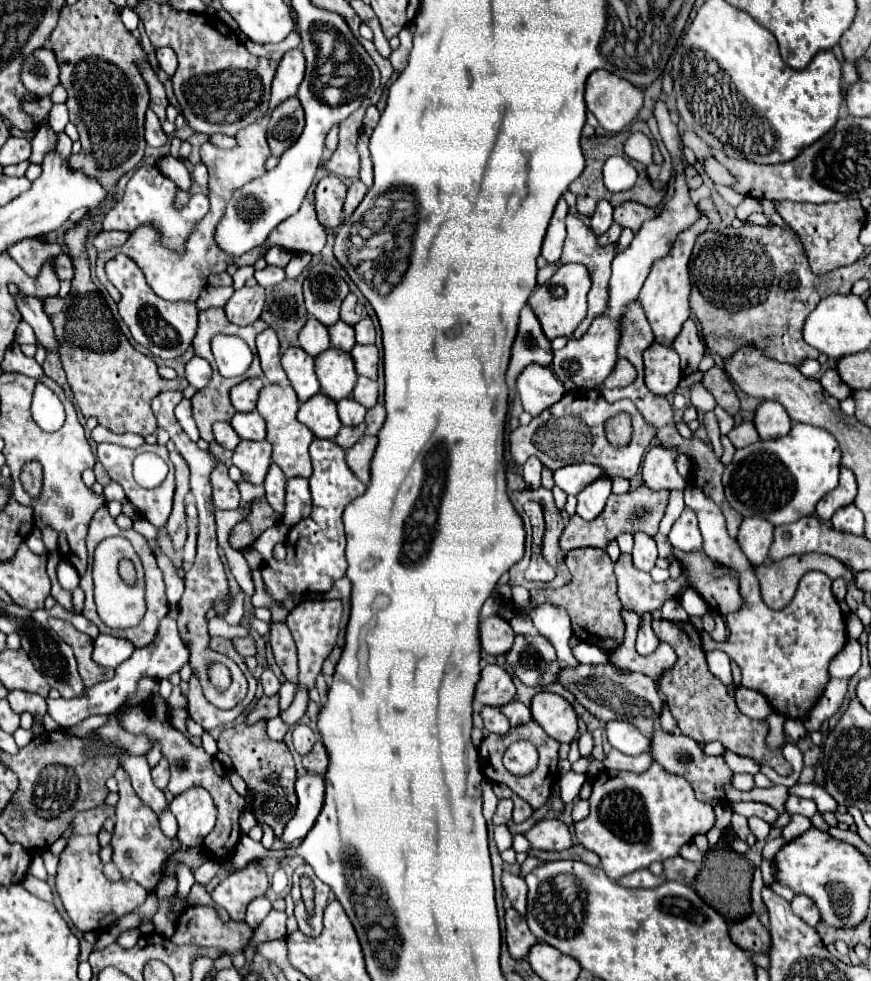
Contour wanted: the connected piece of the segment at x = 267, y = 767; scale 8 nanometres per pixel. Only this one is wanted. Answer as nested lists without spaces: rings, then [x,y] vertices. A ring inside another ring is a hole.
[[[259,720],[255,724],[237,724],[233,728],[223,730],[223,734],[217,740],[217,746],[221,752],[225,752],[235,772],[247,782],[247,788],[255,794],[253,800],[253,814],[257,820],[269,824],[275,832],[275,836],[281,836],[287,822],[295,814],[297,806],[297,794],[295,794],[295,762],[285,746],[285,742],[273,742],[269,740],[265,732],[265,720]]]

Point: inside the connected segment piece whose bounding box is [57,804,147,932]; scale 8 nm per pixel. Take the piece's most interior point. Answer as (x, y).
(92, 903)

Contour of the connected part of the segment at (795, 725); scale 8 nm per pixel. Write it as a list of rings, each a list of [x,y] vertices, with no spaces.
[[[785,720],[785,724],[783,724],[783,728],[785,728],[785,734],[791,738],[791,740],[801,740],[801,738],[805,738],[809,732],[805,730],[805,726],[803,726],[803,722],[801,720]]]

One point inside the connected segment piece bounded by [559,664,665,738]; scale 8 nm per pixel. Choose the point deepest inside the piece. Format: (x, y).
(634, 697)

